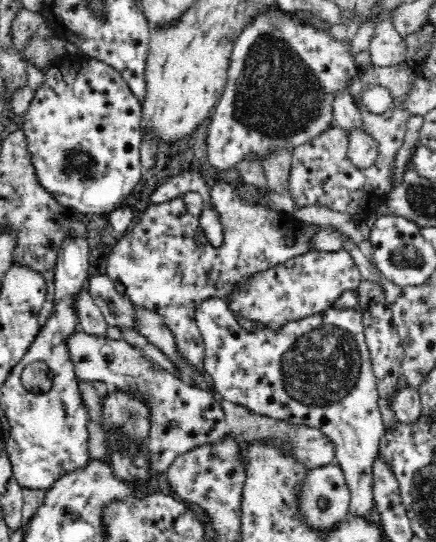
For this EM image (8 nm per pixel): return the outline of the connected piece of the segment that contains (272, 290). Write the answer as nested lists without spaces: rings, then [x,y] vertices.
[[[314,249],[290,259],[289,262],[254,275],[248,287],[245,288],[247,290],[237,292],[228,306],[234,313],[260,319],[266,325],[277,328],[287,319],[300,319],[302,316],[330,308],[331,303],[342,291],[357,290],[362,280],[360,269],[348,250],[320,251]]]

